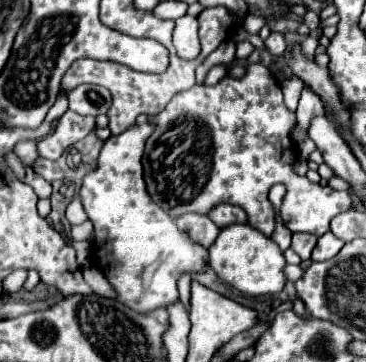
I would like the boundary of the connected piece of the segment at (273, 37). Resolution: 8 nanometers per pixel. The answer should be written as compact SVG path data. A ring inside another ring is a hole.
M275 31L265 39L265 45L267 45L267 49L269 49L271 55L283 55L285 49L287 49L285 37L281 33L275 33Z

